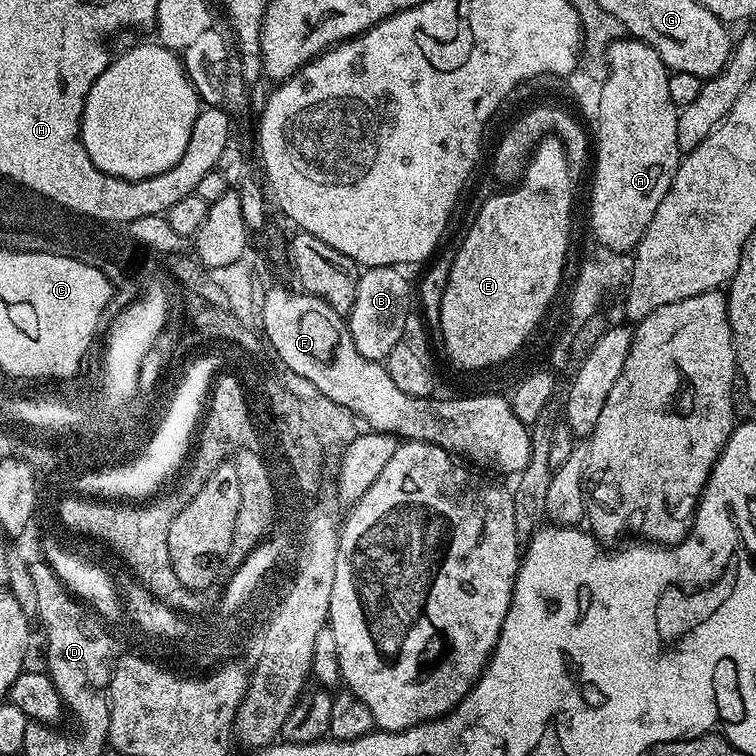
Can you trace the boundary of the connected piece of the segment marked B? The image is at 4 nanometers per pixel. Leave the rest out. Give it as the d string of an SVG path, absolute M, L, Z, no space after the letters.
M399 267L364 268L360 274L358 290L354 294L354 306L346 313L346 319L354 344L363 358L384 361L403 338L406 320L414 312L414 288L408 285Z

